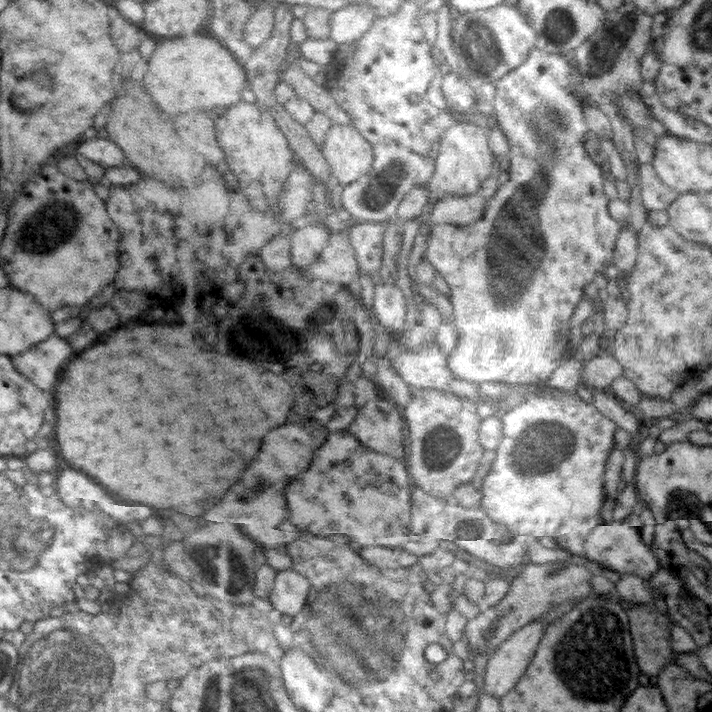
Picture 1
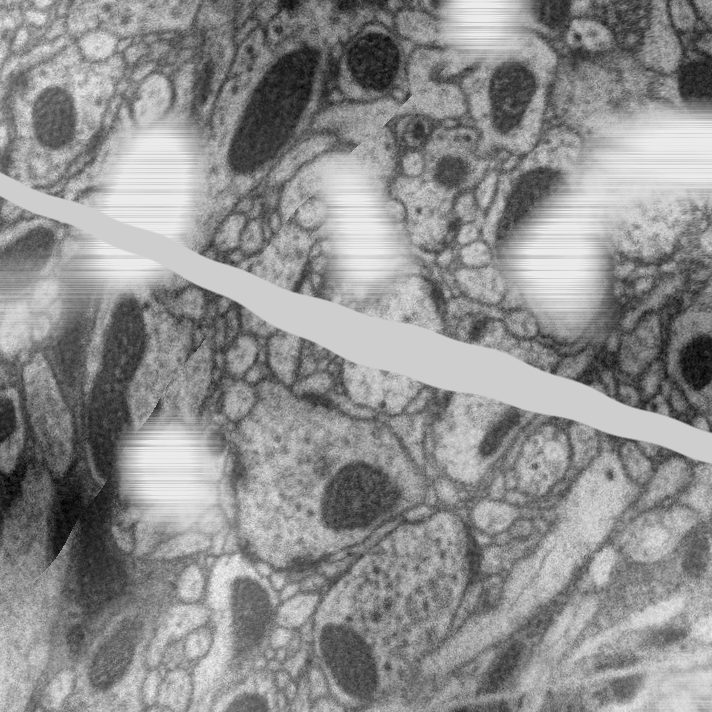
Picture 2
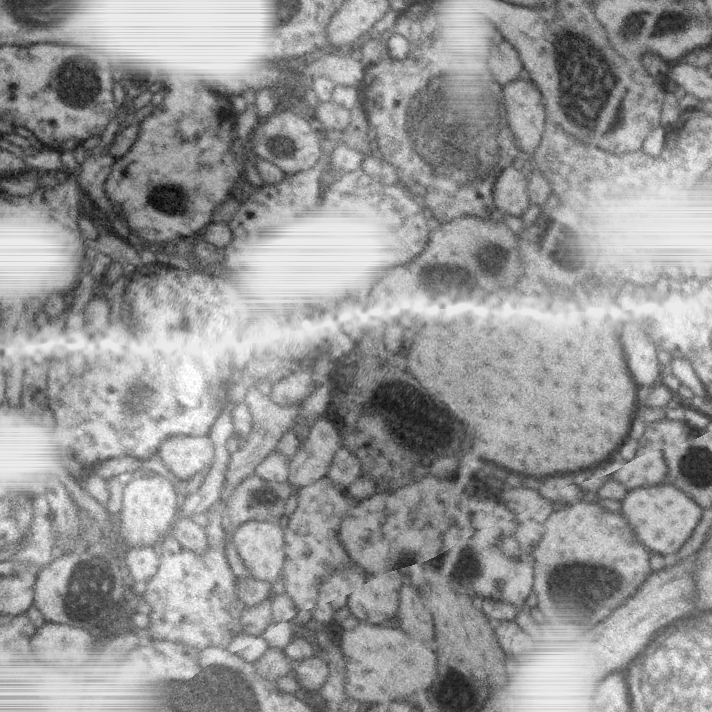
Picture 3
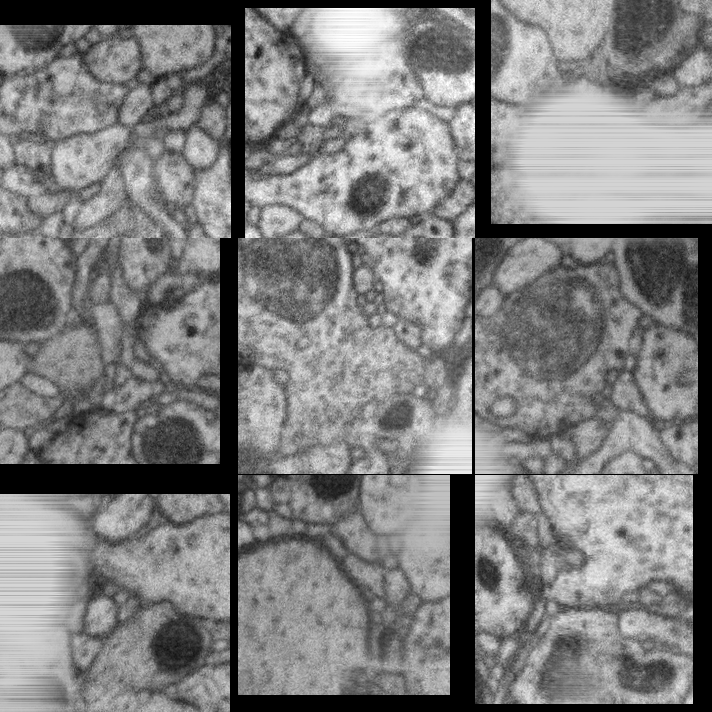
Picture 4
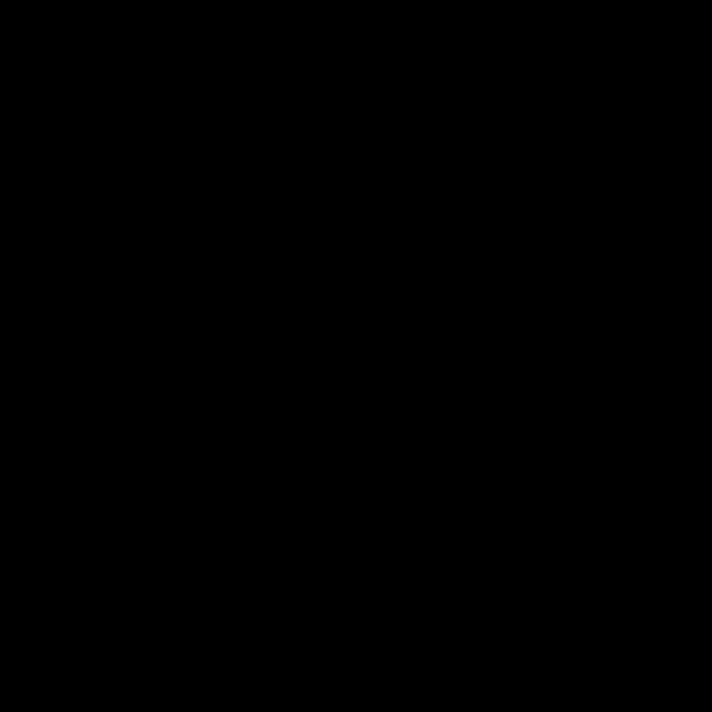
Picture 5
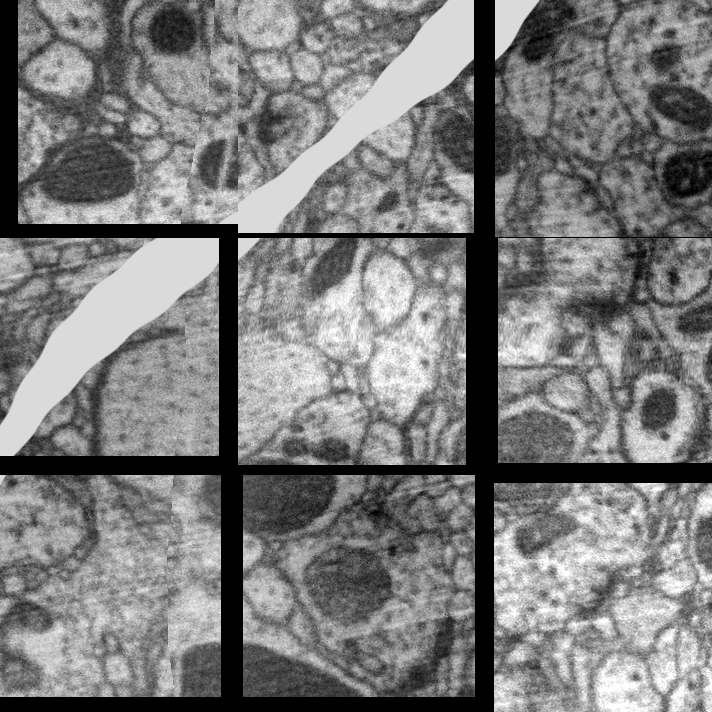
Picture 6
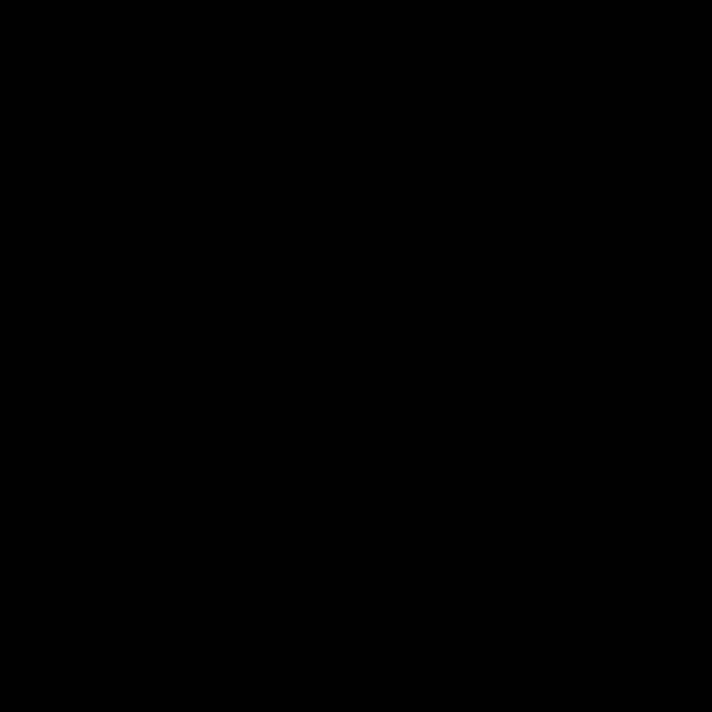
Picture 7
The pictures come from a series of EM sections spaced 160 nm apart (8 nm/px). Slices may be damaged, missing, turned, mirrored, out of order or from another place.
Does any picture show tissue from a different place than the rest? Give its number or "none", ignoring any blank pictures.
2

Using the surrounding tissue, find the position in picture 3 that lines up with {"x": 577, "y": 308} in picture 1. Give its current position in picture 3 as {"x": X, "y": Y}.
{"x": 94, "y": 310}

